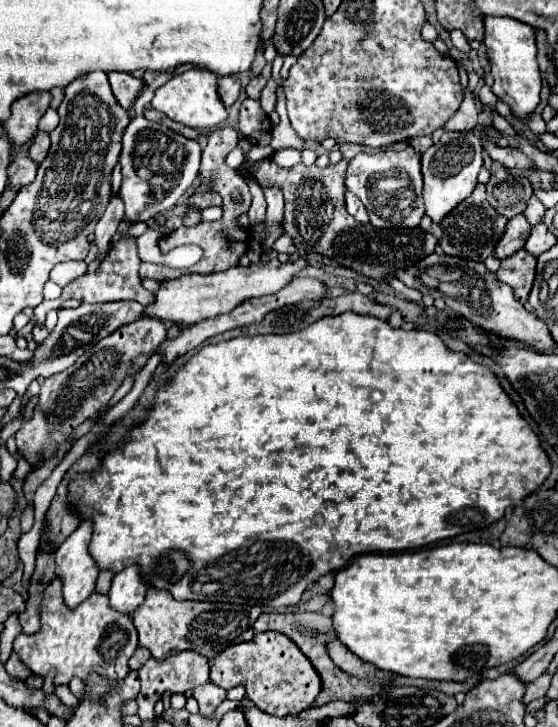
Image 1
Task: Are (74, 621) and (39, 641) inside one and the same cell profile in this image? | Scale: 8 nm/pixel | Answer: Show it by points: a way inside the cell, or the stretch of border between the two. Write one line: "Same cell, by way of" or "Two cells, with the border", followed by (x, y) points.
Same cell, by way of (66, 631)

